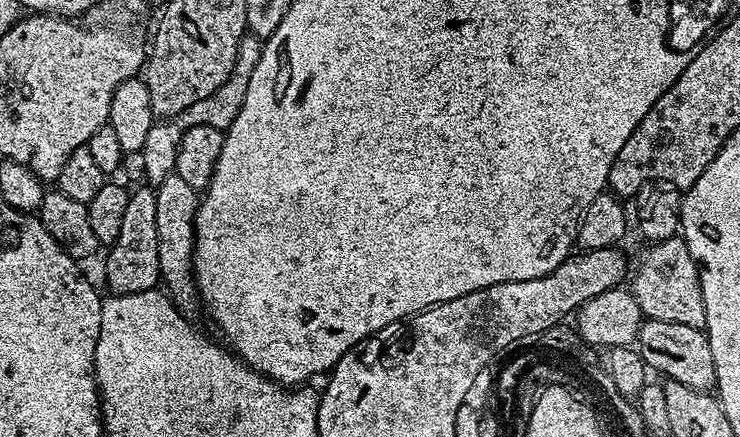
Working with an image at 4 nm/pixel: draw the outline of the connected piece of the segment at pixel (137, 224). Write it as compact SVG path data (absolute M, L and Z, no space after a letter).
M143 187L129 195L122 226L118 229L118 238L107 249L108 257L104 260L104 272L112 287L109 289L116 294L145 292L161 283L158 262L158 205L155 191L151 187Z

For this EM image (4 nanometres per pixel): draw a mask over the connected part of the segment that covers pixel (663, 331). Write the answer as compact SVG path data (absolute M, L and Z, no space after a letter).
M645 319L640 325L634 347L653 373L661 372L664 378L682 382L682 386L690 386L699 392L715 389L714 358L710 354L707 335L701 329L682 326L682 322Z

